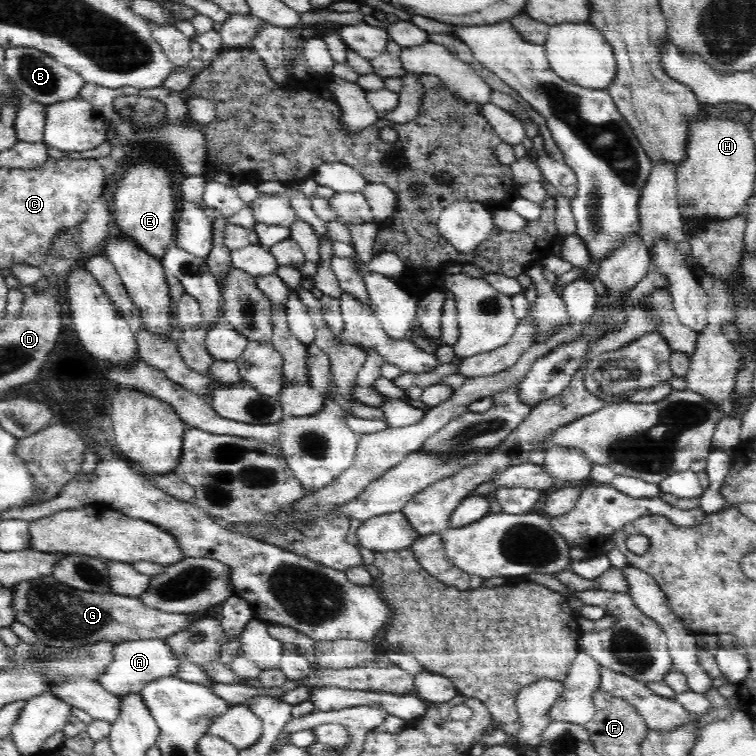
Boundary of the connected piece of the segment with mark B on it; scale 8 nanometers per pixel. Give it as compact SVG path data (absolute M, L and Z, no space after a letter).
M31 46L4 48L2 68L6 77L12 81L14 87L22 95L32 101L46 104L46 106L79 98L79 93L86 84L82 76L66 67L65 64L58 62L47 52Z

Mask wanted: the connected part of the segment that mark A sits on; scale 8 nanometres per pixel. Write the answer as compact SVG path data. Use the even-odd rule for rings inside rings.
M164 639L134 640L126 643L118 643L113 648L113 661L107 666L104 674L97 680L111 694L118 695L128 692L138 692L147 687L156 679L163 679L164 676L174 676L180 668L182 661L176 657L174 649L166 645Z

